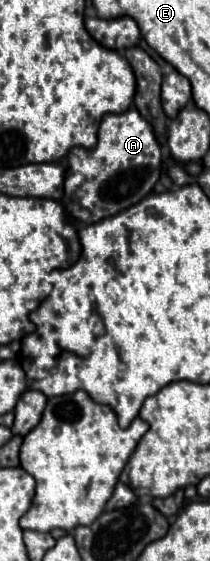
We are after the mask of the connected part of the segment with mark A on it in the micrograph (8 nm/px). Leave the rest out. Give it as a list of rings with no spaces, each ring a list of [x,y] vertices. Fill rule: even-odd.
[[[130,108],[122,114],[106,114],[98,130],[98,144],[92,150],[70,150],[64,198],[60,202],[74,222],[96,222],[146,198],[160,178],[160,162],[162,154],[156,134],[136,108]]]

